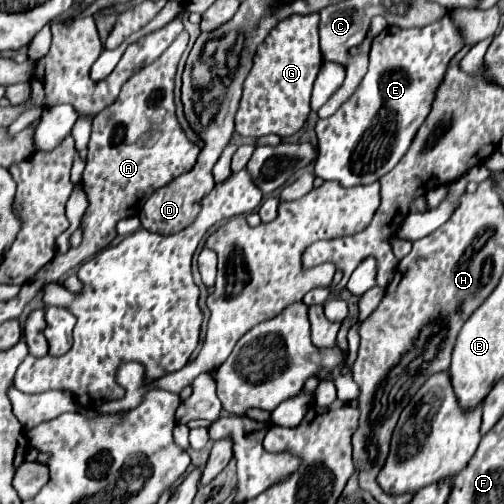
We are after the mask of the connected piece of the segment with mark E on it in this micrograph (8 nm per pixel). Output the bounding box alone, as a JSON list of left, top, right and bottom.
[316,14,464,188]

